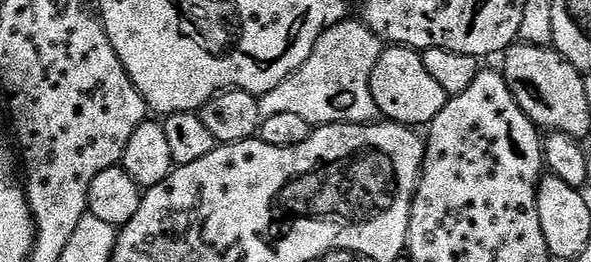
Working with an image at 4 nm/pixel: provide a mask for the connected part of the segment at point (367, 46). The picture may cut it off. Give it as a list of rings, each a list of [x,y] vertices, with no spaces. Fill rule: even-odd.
[[[347,20],[329,26],[318,37],[318,43],[312,48],[312,56],[294,74],[289,74],[279,84],[286,90],[286,116],[299,118],[302,122],[311,122],[311,127],[332,126],[337,122],[373,123],[379,117],[376,100],[372,100],[370,91],[370,69],[380,60],[384,49],[383,39],[367,28],[362,20]]]

